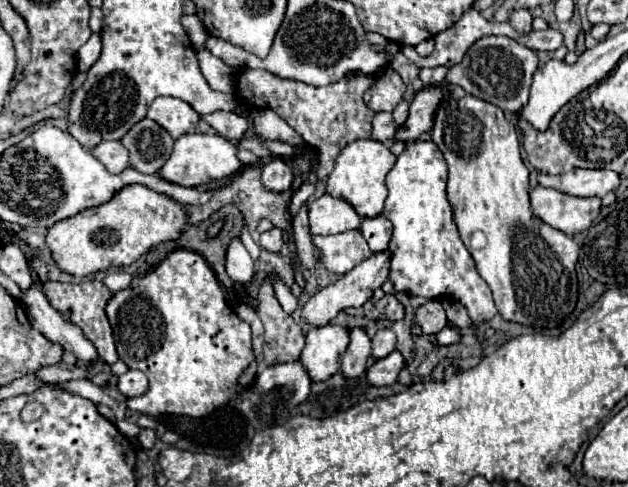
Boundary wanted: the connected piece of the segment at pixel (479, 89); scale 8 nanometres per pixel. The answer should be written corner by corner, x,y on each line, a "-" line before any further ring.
486,36
480,38
470,46
464,60
460,64
454,64
448,74
448,84
462,86
468,94
482,98
504,112
520,112
528,104
530,84
532,76
538,70
538,56
534,50
520,46
516,40
506,36

